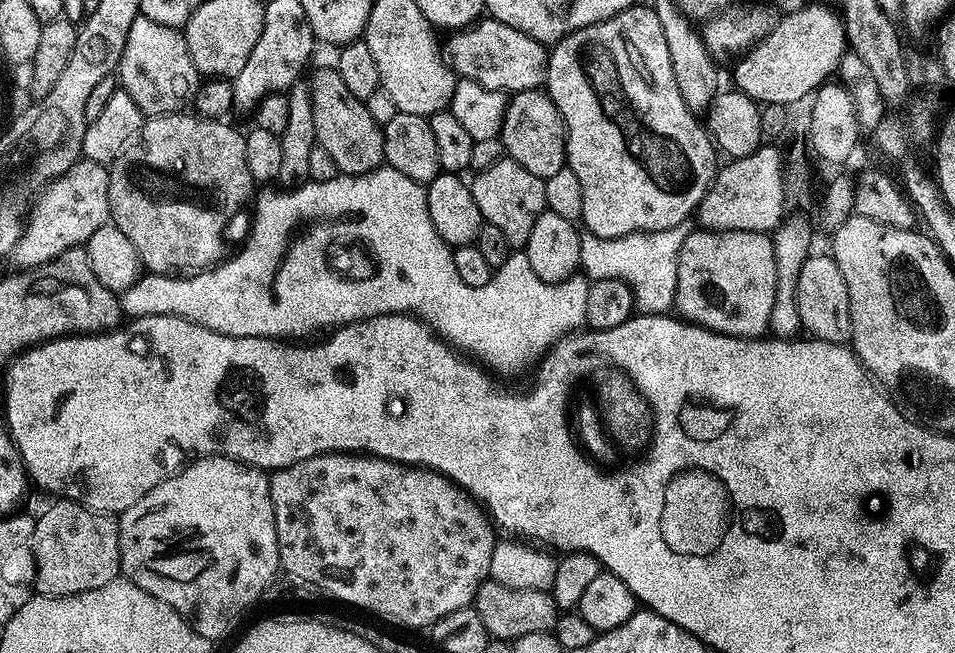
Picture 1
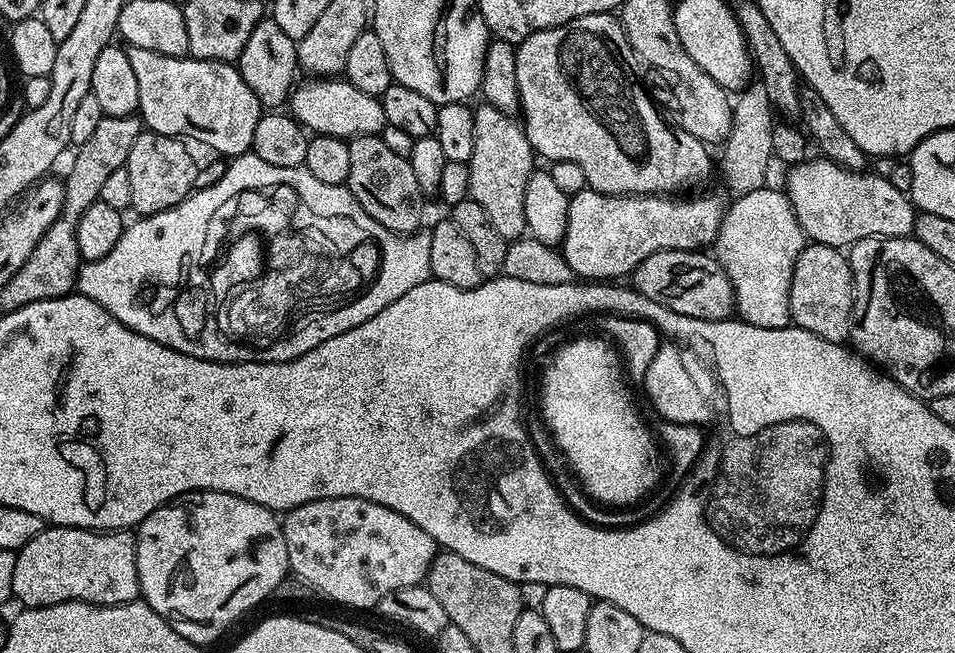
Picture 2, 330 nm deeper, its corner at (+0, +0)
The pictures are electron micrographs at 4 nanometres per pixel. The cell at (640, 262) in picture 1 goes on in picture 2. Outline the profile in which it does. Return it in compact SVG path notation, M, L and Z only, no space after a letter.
M758 82L749 83L748 87L743 89L735 97L732 105L732 129L728 139L722 145L724 151L724 176L728 179L728 188L732 191L733 197L742 194L750 194L750 190L758 190L769 183L768 163L773 163L772 154L772 130L774 127L774 109L770 102L770 94Z

